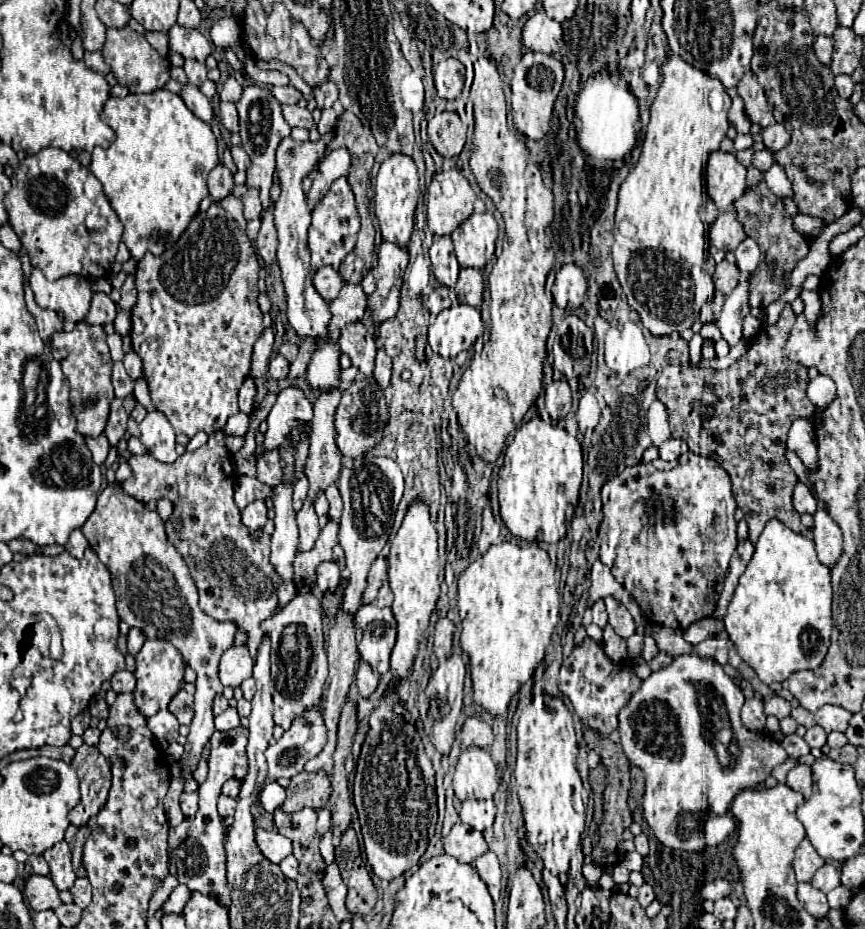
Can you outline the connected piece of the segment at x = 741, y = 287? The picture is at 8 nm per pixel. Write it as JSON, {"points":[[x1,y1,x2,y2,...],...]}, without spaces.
{"points":[[742,280,734,290,732,294,726,298,724,302,724,308,720,312,720,318,718,318,718,328,722,332,722,338,734,346,742,340,742,320,744,316,750,312,750,306,748,306,748,296,750,296,750,290,748,290,748,280]]}

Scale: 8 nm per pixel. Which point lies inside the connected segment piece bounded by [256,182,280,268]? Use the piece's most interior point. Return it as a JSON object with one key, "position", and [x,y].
{"position":[267,242]}

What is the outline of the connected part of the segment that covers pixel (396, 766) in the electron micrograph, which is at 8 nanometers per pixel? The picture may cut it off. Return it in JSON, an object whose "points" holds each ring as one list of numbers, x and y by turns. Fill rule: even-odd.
{"points":[[390,686,388,696,370,714,370,732,362,746,362,754,358,758,356,778,354,778,354,804,360,816,366,858,368,858,368,864,372,866,372,872,380,880,388,880,388,882,402,876,414,864,418,864,430,840,428,826,436,826,436,818,438,818,432,762,424,752,416,726,408,724,404,718,394,714,392,710,394,702,398,702,398,698,394,696,394,686]]}

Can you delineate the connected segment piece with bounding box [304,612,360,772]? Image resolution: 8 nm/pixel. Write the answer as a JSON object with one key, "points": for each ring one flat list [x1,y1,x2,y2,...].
{"points":[[338,612,336,616,336,624,334,628,330,630,330,636,328,636,328,648,326,648,326,654,328,654,328,680,324,684,324,696,322,696,322,702,324,702,324,720,326,720,326,726,328,726,328,744,324,746,324,750,306,762,304,770,306,772,316,772,316,770,328,770,332,772,332,754,334,754,334,748,336,748,336,728,338,728,338,716,340,716,340,708,342,704,346,702,346,694,348,694,348,688,354,680,354,674,356,674,356,666,360,662,360,654,358,654,358,648,356,648,356,640,354,640,354,634,352,634,352,616,350,614,344,614,344,612]]}

